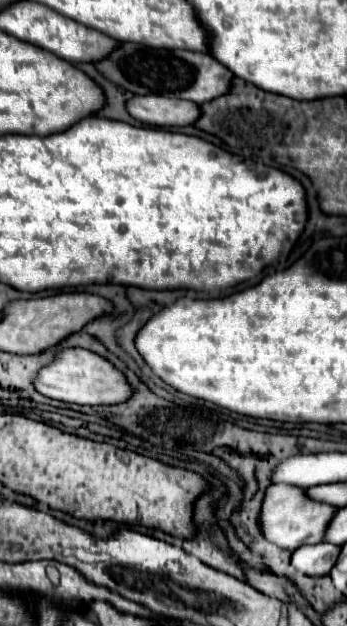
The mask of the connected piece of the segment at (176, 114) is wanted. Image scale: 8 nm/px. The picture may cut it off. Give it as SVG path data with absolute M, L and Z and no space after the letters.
M135 95L125 103L131 117L153 127L191 125L199 117L199 105L161 95Z

